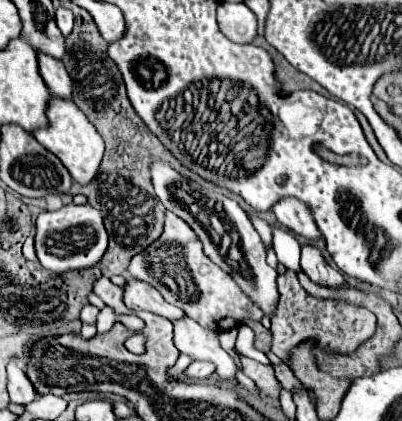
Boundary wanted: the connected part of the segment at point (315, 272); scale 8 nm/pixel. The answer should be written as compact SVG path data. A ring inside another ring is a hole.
M302 245L300 267L318 285L326 285L326 287L344 287L346 285L342 273L338 269L330 267L324 261L322 253L312 245Z

